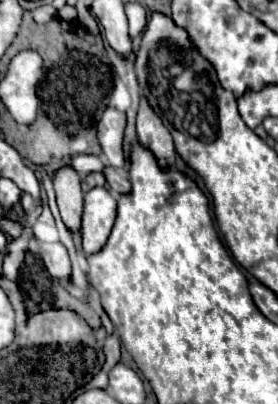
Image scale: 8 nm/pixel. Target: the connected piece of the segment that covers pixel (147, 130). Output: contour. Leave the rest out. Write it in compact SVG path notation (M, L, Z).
M146 96L140 98L138 108L138 120L136 120L136 132L142 146L154 152L154 156L160 160L164 168L174 164L174 144L172 136L162 124L162 120L156 116L156 112L150 108Z

